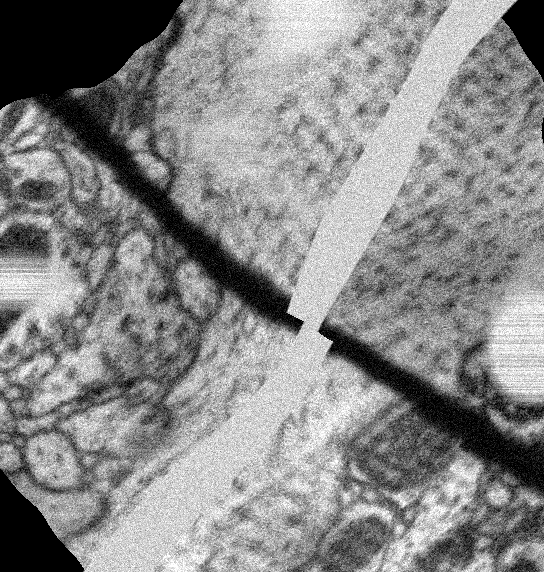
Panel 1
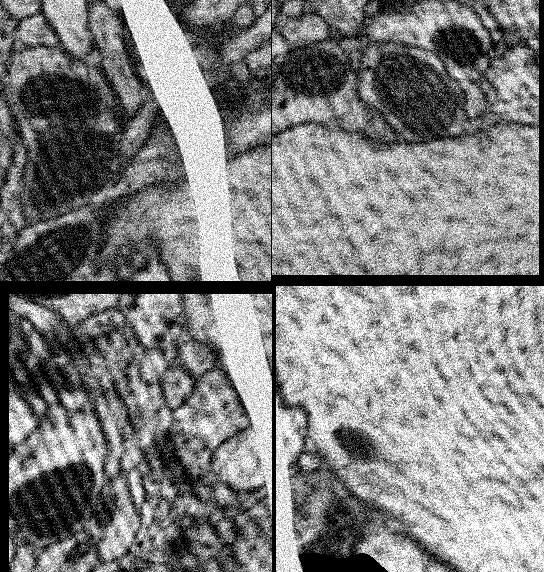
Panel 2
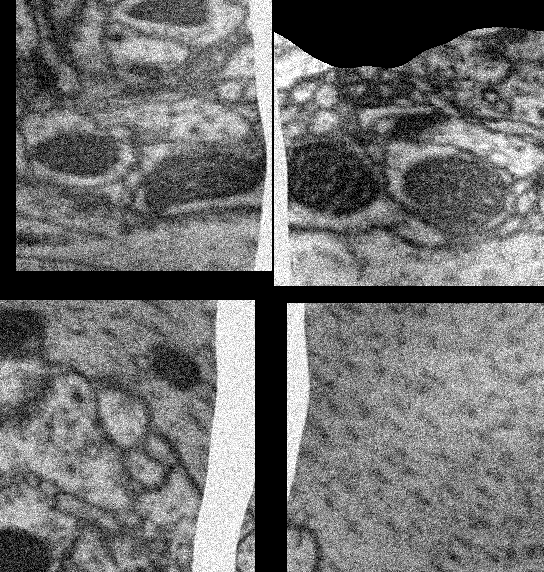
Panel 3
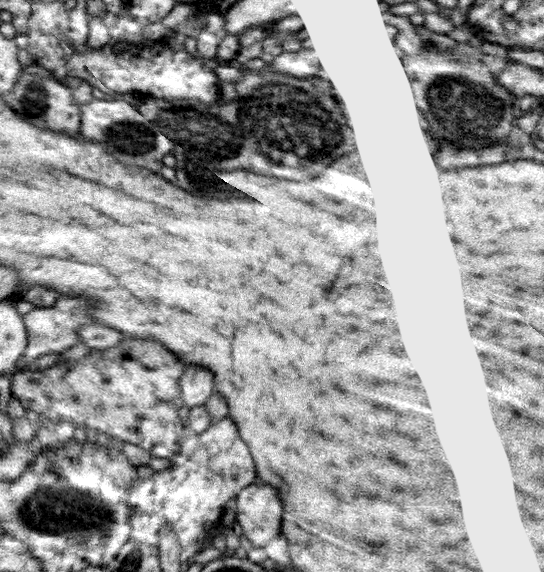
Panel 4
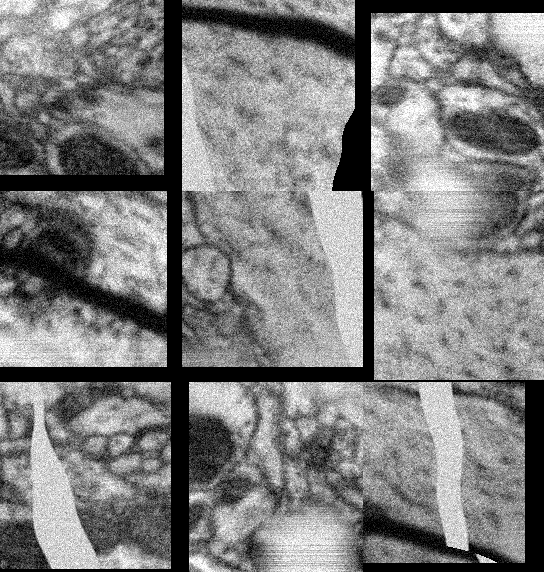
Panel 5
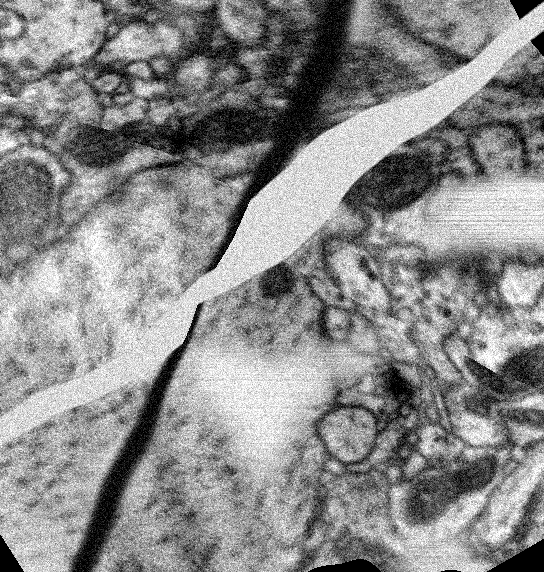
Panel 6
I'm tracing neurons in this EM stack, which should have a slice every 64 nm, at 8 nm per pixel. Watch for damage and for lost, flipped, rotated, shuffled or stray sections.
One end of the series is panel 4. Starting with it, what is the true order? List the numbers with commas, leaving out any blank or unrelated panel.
4, 1, 3, 5, 6, 2

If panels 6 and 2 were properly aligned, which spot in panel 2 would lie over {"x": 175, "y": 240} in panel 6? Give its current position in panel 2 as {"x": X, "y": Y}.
{"x": 318, "y": 193}

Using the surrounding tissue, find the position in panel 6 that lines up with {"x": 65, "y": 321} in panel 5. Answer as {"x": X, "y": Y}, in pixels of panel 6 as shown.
{"x": 453, "y": 291}

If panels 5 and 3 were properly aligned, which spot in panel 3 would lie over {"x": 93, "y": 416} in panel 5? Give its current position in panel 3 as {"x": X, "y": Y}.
{"x": 224, "y": 66}

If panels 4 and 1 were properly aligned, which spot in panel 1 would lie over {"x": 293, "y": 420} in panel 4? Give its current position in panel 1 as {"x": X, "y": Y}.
{"x": 218, "y": 226}

